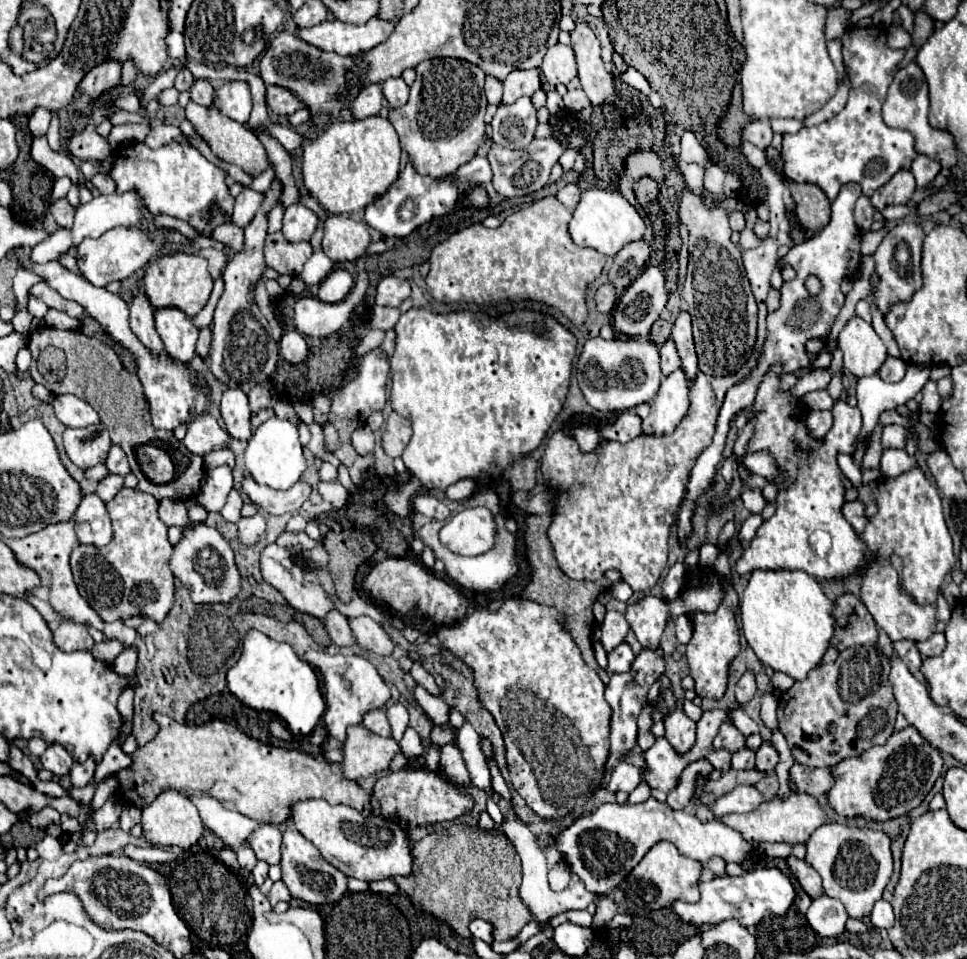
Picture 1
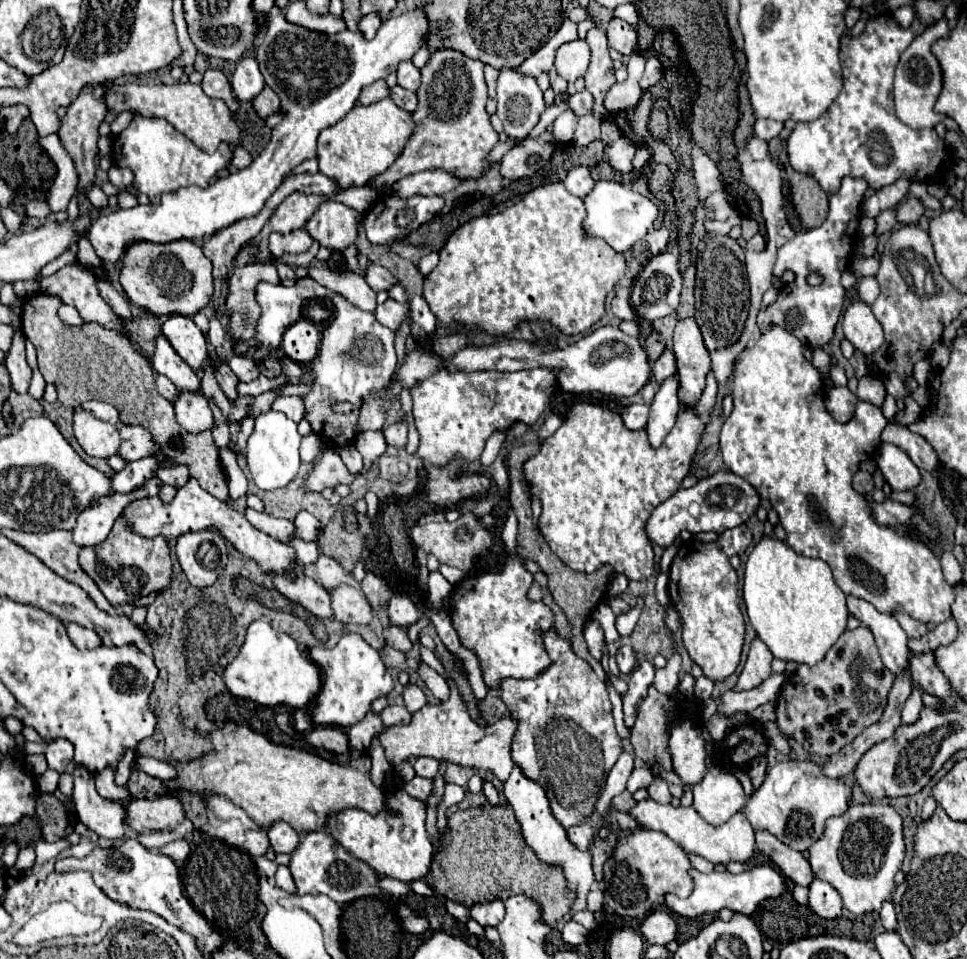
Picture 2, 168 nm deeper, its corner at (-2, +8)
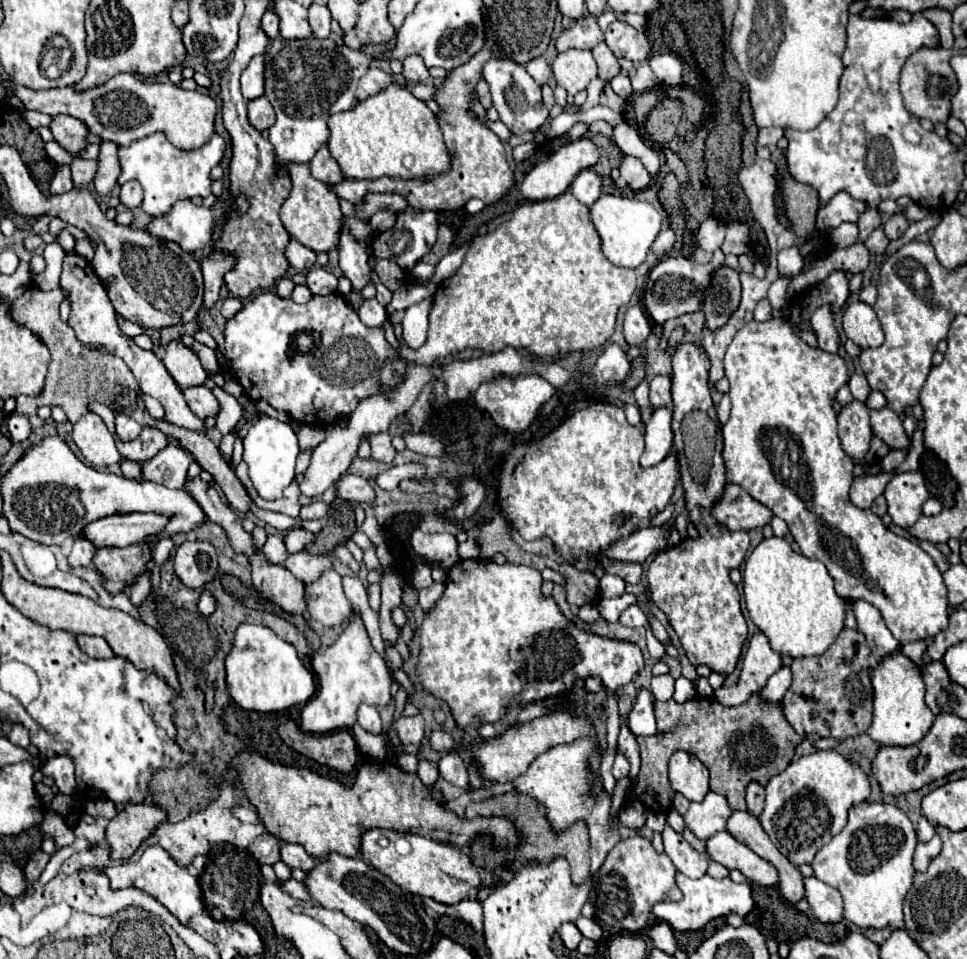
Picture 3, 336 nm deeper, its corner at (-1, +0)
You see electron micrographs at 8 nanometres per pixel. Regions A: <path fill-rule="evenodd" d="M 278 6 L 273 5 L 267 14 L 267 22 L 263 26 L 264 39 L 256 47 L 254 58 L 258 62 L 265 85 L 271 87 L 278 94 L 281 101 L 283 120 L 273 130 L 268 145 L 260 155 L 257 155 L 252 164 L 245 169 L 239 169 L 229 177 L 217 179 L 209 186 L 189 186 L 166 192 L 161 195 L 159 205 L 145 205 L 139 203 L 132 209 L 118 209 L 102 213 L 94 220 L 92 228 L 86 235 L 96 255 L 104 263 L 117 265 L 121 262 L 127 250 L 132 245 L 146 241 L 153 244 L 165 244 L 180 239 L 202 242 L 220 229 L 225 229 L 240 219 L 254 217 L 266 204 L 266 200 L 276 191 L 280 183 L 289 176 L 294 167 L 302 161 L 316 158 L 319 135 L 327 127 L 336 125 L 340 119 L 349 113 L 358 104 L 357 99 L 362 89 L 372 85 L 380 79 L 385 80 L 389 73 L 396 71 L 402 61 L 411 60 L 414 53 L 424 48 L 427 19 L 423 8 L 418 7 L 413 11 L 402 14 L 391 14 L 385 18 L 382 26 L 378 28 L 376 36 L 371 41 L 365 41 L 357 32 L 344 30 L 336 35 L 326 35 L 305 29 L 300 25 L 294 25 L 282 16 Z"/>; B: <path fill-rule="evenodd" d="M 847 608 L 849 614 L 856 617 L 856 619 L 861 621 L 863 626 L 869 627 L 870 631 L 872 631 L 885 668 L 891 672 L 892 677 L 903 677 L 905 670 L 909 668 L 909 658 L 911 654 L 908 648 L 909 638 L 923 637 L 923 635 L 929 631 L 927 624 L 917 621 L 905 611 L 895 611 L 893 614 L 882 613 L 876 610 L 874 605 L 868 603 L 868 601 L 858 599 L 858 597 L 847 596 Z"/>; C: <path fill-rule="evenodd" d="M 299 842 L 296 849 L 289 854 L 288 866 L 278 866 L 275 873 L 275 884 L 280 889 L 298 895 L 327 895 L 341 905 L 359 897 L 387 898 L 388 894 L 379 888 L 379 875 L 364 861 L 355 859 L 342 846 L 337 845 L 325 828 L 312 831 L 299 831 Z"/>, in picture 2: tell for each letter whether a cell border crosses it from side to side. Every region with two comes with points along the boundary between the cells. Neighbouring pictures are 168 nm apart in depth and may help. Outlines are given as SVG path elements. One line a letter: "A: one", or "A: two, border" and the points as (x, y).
A: one
B: two, border (893, 614), (892, 616), (908, 638)
C: two, border (288, 866), (293, 880), (296, 893)

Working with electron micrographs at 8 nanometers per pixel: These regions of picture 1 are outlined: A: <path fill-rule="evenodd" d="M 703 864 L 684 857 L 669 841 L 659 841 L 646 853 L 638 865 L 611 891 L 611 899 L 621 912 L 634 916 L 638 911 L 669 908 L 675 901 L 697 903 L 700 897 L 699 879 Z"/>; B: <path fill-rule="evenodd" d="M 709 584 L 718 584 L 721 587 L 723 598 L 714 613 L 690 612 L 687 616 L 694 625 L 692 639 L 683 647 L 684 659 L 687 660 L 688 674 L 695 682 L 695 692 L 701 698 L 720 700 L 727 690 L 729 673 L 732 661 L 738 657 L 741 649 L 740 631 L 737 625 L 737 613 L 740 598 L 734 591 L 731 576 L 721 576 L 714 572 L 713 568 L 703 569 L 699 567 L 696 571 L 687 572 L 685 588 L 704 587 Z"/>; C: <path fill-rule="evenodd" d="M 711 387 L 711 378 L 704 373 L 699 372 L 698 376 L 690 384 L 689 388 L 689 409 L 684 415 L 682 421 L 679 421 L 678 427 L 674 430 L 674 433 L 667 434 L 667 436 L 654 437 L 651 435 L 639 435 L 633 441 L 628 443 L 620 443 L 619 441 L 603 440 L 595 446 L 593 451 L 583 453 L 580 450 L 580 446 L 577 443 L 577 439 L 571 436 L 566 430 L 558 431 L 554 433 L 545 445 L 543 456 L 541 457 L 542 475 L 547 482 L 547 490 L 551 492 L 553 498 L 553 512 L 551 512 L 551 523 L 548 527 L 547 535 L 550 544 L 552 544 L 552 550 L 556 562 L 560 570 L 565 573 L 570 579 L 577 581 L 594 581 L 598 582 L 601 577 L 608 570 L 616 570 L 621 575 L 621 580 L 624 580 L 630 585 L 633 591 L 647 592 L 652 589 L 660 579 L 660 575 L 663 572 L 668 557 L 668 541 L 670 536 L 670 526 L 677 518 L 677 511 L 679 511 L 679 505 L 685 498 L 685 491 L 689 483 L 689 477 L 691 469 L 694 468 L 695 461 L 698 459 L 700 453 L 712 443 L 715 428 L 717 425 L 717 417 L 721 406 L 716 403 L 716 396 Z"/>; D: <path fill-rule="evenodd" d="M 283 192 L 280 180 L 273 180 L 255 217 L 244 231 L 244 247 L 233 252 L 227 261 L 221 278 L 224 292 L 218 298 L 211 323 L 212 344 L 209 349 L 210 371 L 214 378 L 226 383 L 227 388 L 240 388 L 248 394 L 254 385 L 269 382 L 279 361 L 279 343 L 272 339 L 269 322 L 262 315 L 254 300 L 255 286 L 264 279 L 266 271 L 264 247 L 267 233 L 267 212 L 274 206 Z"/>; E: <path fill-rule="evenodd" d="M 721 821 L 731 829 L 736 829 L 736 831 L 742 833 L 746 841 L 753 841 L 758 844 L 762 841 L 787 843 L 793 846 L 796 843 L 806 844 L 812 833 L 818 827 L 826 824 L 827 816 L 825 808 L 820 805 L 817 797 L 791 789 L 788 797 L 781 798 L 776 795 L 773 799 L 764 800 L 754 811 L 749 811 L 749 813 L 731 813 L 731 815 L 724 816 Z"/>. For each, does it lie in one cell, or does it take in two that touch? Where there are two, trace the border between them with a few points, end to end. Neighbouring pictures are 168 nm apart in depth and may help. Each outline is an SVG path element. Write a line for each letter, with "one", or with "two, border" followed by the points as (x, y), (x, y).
A: one
B: one
C: one
D: one
E: one

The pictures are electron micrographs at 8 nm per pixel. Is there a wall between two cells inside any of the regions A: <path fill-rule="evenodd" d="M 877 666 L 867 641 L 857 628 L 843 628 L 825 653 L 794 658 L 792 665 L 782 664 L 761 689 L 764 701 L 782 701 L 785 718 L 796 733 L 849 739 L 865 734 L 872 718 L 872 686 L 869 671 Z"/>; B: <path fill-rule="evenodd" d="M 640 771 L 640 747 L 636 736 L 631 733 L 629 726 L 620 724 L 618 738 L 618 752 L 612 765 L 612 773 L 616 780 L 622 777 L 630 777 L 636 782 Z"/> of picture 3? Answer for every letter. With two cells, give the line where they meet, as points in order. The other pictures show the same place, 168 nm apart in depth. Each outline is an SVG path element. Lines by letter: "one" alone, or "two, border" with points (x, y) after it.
A: two, border (790, 666), (791, 682), (782, 696), (783, 699)
B: two, border (618, 752), (628, 761), (628, 776)

